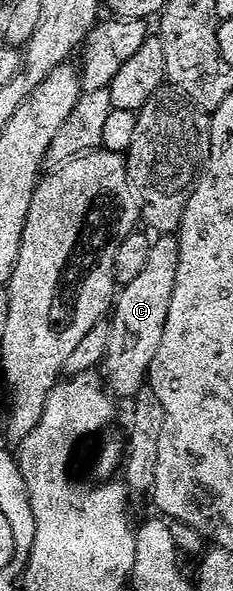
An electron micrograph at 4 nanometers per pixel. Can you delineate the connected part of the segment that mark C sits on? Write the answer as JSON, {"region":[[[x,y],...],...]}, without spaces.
{"region":[[[160,235],[155,238],[150,247],[150,252],[146,254],[146,263],[142,267],[142,271],[134,279],[130,279],[130,283],[126,283],[117,292],[114,298],[114,304],[110,310],[110,320],[108,326],[110,327],[110,343],[106,343],[106,351],[104,352],[104,359],[102,362],[102,376],[110,386],[111,392],[117,398],[131,399],[139,389],[145,388],[146,378],[148,376],[148,368],[154,359],[154,351],[158,351],[158,343],[162,343],[162,327],[166,327],[166,311],[170,311],[170,295],[174,295],[174,275],[178,275],[178,251],[180,250],[179,240],[172,235]]]}

